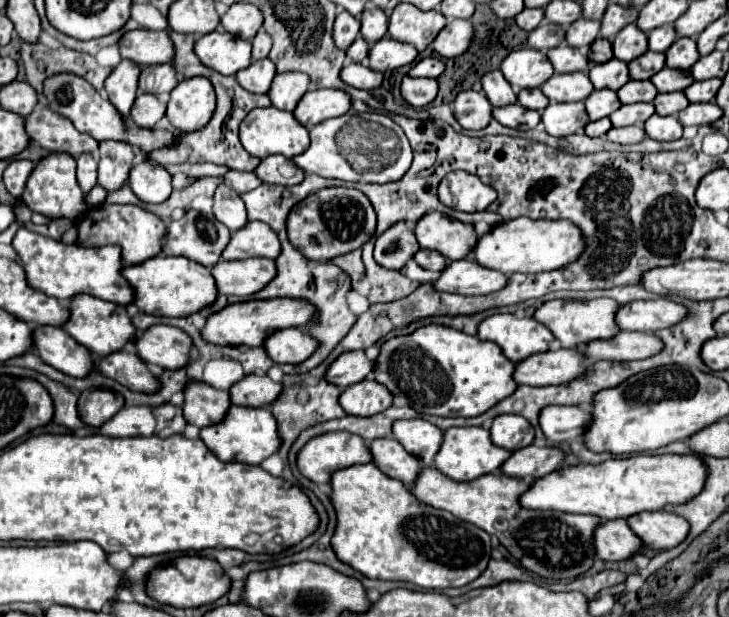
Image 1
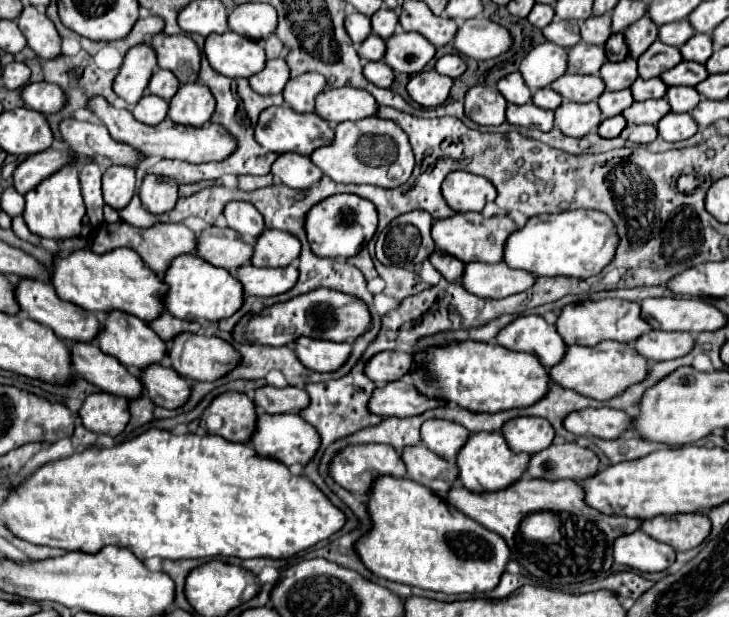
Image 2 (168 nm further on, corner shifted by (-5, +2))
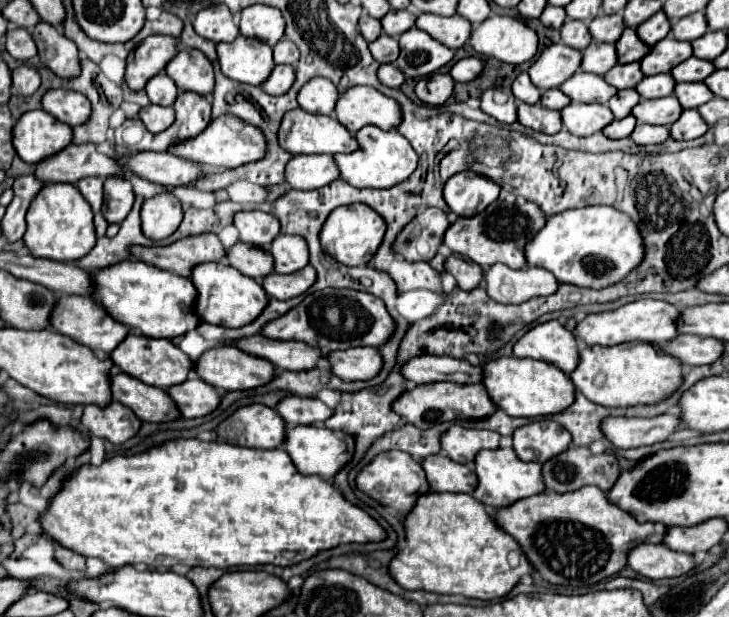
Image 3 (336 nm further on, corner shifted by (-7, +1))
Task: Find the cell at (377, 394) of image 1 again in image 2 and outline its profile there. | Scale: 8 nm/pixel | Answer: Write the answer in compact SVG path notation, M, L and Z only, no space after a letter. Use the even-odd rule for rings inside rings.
M397 380L373 392L369 402L369 412L379 414L383 418L387 416L409 418L437 406L439 406L439 400L427 400L427 396L419 394L419 390L415 390L411 382L407 388L407 380Z

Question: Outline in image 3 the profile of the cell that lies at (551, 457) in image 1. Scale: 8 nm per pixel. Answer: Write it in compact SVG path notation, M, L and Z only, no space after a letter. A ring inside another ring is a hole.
M569 447L567 451L563 451L543 463L543 483L549 491L557 491L557 493L575 491L583 485L597 485L601 491L607 491L607 489L611 489L613 481L617 481L619 471L621 469L619 469L619 463L613 453L593 455L587 447Z

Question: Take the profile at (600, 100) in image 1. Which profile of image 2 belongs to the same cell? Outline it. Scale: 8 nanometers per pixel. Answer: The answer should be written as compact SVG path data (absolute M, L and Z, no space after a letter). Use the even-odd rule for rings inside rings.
M605 90L599 98L599 108L603 112L603 118L611 118L615 114L621 114L627 106L633 104L633 96L631 96L631 90L617 90L617 92L611 92L611 90Z

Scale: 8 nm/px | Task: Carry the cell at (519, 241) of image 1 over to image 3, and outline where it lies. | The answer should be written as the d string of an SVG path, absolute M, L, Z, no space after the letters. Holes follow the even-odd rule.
M581 207L557 213L547 219L525 245L525 261L529 267L543 267L551 271L559 283L571 283L577 287L603 289L609 287L625 273L633 271L643 259L641 235L633 221L625 213L609 207Z

